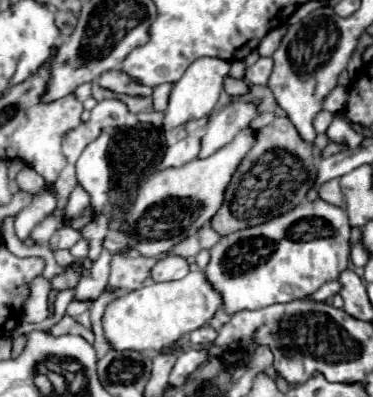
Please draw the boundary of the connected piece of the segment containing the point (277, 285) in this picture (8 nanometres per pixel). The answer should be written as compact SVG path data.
M321 198L315 202L305 200L295 210L271 218L263 226L223 236L211 248L211 260L203 272L207 274L207 282L219 290L227 314L305 298L325 282L337 280L347 268L349 230L345 210Z

